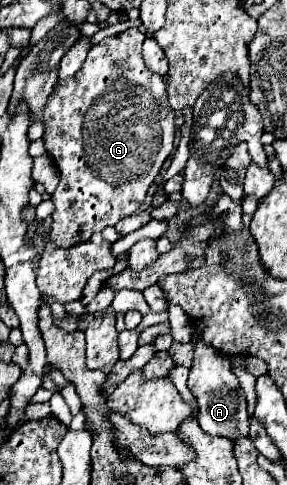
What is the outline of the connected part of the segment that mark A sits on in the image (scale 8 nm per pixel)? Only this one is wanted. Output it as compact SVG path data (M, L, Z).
M193 321L195 333L191 343L195 345L195 359L193 367L189 371L189 381L187 387L197 399L197 421L201 429L209 435L221 435L227 439L237 439L241 435L249 435L249 413L247 413L247 401L241 389L239 379L231 371L231 361L229 357L217 357L217 351L213 347L207 347L201 339L201 323Z

